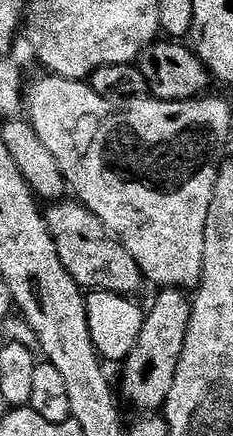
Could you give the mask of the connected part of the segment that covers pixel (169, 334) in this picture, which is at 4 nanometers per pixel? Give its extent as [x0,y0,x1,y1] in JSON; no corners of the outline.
[122,288,191,411]

